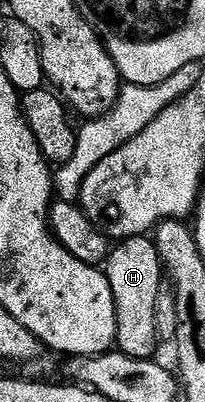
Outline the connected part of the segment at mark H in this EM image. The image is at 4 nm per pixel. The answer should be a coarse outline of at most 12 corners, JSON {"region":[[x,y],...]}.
{"region":[[152,238],[118,242],[103,267],[115,297],[116,346],[156,356],[163,285]]}

